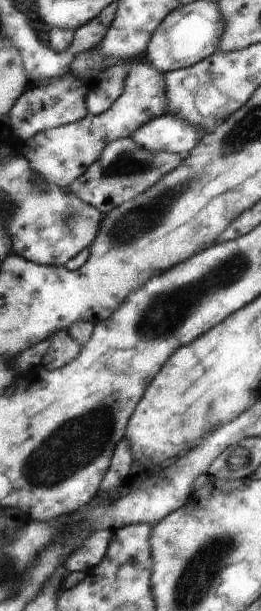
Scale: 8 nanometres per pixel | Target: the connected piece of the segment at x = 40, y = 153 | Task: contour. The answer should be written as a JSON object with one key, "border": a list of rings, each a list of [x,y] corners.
{"border":[[[130,60],[134,65],[126,77],[125,91],[114,101],[112,107],[100,115],[90,114],[84,120],[48,129],[25,140],[25,159],[34,174],[41,176],[46,183],[68,189],[75,180],[86,172],[86,169],[101,157],[108,144],[130,135],[144,123],[161,116],[166,112],[168,98],[165,92],[165,74],[154,69],[144,60]]]}

